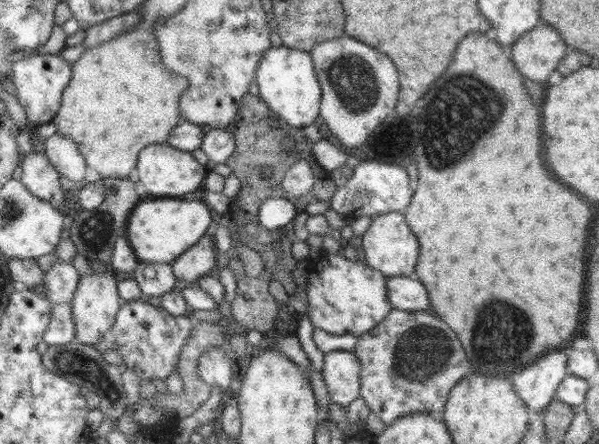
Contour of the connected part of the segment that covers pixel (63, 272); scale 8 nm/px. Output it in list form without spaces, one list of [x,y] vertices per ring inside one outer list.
[[[57,257],[53,266],[44,272],[42,282],[43,287],[45,287],[45,293],[49,297],[49,302],[70,303],[77,284],[79,284],[80,277],[73,263],[63,261],[61,257]]]

